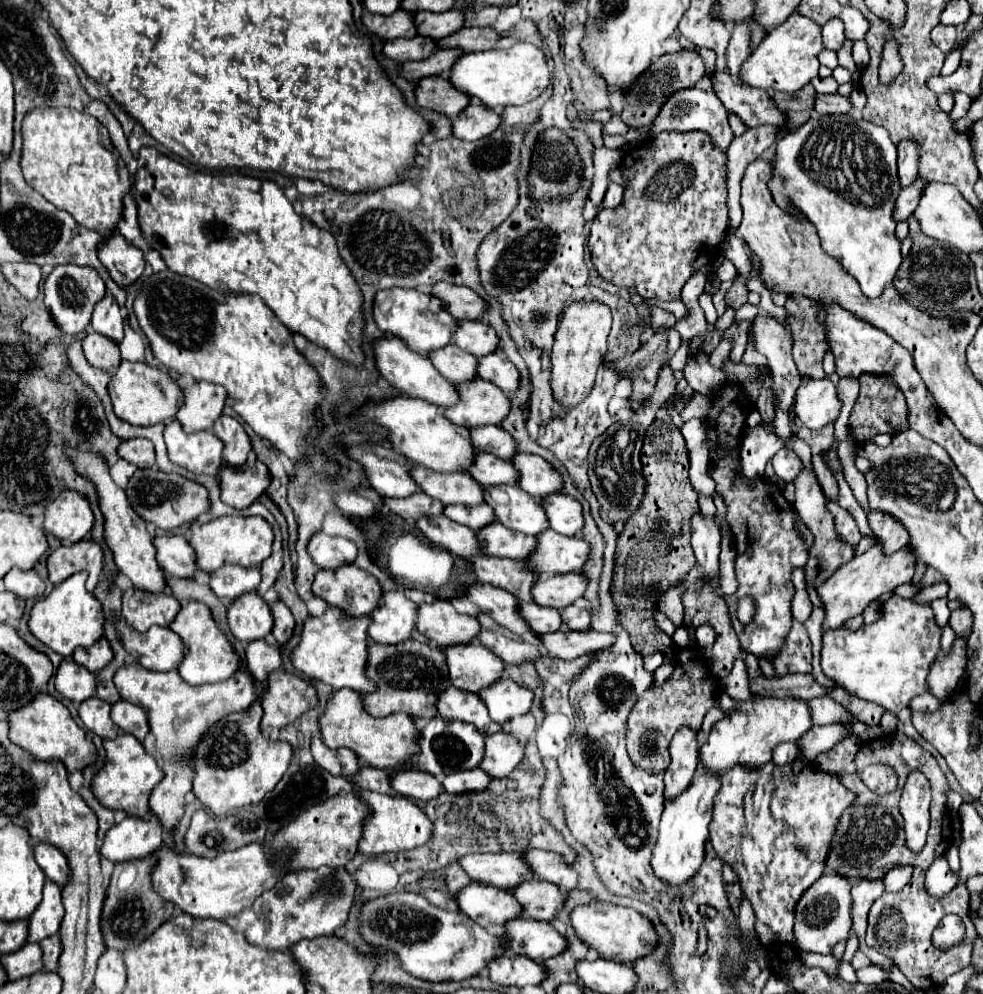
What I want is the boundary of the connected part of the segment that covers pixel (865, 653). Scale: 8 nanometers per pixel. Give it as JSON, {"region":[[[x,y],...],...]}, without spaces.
{"region":[[[890,596],[884,602],[884,618],[880,618],[878,622],[864,626],[860,630],[840,628],[838,632],[824,634],[822,670],[836,686],[842,686],[852,696],[874,702],[874,704],[898,714],[902,708],[908,706],[908,702],[914,696],[926,692],[926,676],[928,676],[930,662],[934,660],[932,654],[936,654],[936,650],[940,650],[940,636],[942,636],[942,630],[936,626],[934,612],[928,604],[916,604],[916,602],[904,600],[900,596]]]}

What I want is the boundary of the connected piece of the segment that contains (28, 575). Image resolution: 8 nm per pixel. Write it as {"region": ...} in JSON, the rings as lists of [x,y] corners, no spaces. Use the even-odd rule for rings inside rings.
{"region":[[[12,568],[6,576],[4,576],[4,584],[8,592],[14,592],[20,598],[38,598],[44,594],[44,582],[36,576],[34,570],[20,570],[20,568]]]}

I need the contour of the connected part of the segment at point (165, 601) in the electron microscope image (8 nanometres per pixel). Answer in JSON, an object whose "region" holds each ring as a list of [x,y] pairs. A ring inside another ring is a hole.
{"region":[[[128,588],[122,596],[122,614],[138,630],[146,632],[150,626],[168,626],[180,610],[180,602],[170,592],[146,592]]]}

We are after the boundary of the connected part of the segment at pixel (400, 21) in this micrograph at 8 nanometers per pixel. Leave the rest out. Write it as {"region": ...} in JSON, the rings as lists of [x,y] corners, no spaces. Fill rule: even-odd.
{"region":[[[396,10],[390,16],[372,16],[372,20],[366,28],[382,40],[412,38],[418,34],[414,24],[412,24],[412,14],[406,10]]]}

